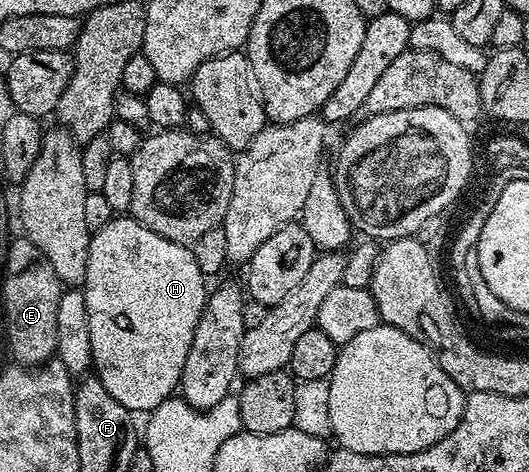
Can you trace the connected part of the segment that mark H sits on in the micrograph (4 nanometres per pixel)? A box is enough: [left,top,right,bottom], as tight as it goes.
[83,215,207,414]

